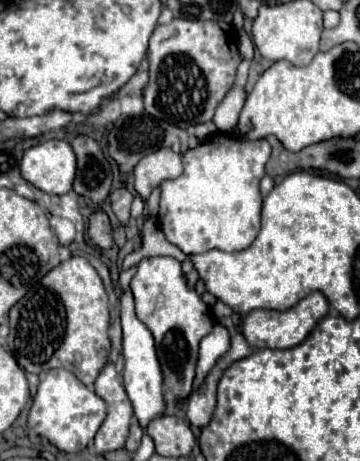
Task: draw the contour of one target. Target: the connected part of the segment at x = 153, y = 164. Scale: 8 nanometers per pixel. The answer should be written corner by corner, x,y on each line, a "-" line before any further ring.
157,149
145,155
133,169
135,191
143,201
149,199
151,191
165,179
179,177
183,173
181,155
173,149

